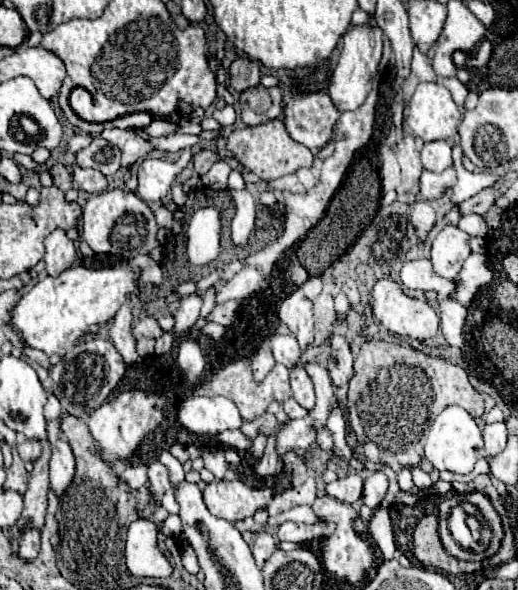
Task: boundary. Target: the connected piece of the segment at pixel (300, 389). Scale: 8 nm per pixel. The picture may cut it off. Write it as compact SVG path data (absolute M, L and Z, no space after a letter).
M302 367L290 369L290 385L292 385L294 399L304 409L312 409L314 407L314 385L312 385L312 379L306 373L306 369L302 369Z

